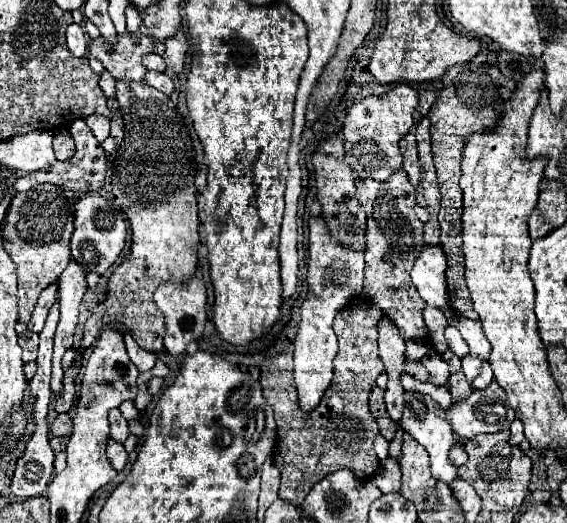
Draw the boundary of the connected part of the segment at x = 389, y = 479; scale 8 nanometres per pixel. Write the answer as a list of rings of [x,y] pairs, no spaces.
[[[387,457],[381,461],[381,467],[373,477],[373,483],[381,489],[381,493],[391,493],[401,489],[401,473],[393,457]]]

